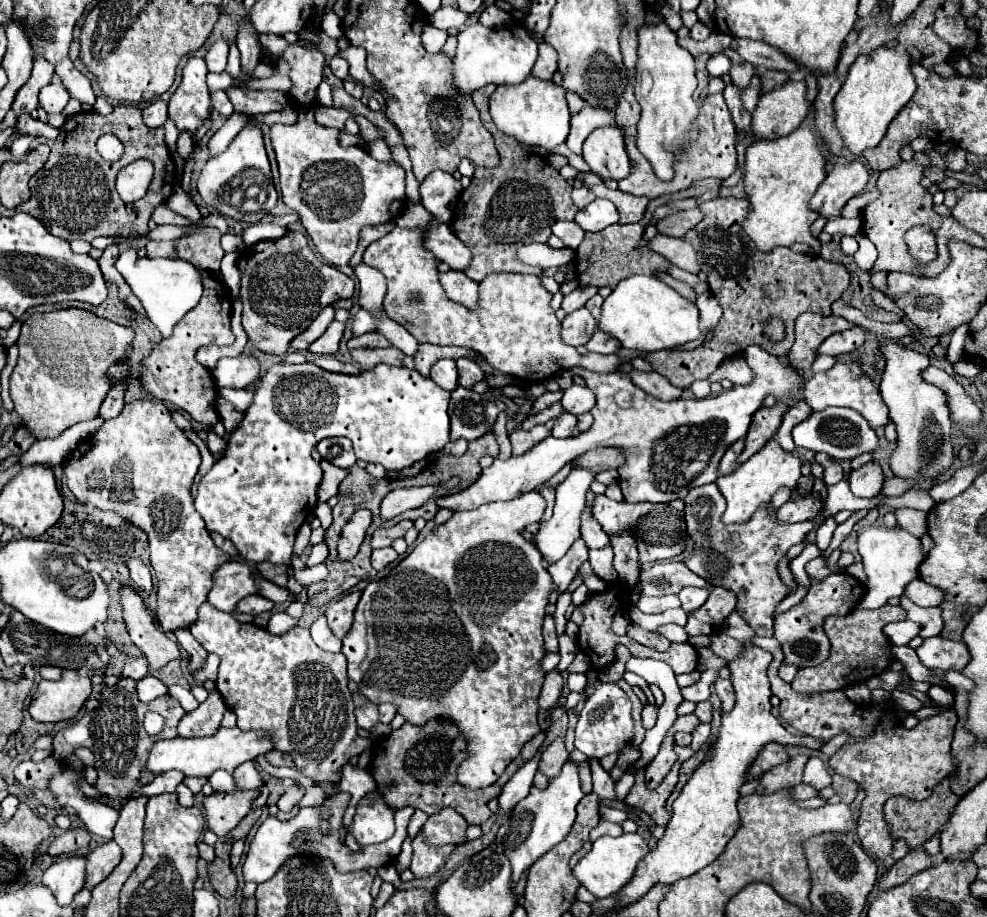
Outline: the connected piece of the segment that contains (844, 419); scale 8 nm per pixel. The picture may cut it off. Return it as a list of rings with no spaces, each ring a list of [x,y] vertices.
[[[826,408],[822,412],[812,412],[804,422],[794,426],[792,436],[796,446],[826,452],[832,460],[852,460],[864,452],[874,454],[878,450],[876,432],[870,428],[870,424],[866,424],[864,416],[852,408]]]

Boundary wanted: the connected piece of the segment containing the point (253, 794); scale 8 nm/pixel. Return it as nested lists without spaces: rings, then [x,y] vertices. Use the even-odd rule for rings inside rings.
[[[236,790],[236,792],[214,792],[204,798],[204,818],[208,828],[226,836],[250,810],[252,802],[258,798],[258,790]]]

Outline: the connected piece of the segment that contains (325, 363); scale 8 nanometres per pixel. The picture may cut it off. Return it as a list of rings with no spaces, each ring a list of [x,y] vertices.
[[[318,356],[316,358],[316,364],[328,372],[340,372],[340,374],[357,375],[361,372],[358,366],[352,364],[346,364],[344,362],[338,362],[336,358],[330,358],[330,356]]]

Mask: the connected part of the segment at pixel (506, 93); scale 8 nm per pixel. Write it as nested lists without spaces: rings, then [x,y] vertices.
[[[528,76],[518,86],[498,86],[490,96],[490,114],[498,130],[528,146],[542,146],[544,150],[552,152],[568,138],[570,110],[566,104],[566,90],[552,80],[538,80]]]

